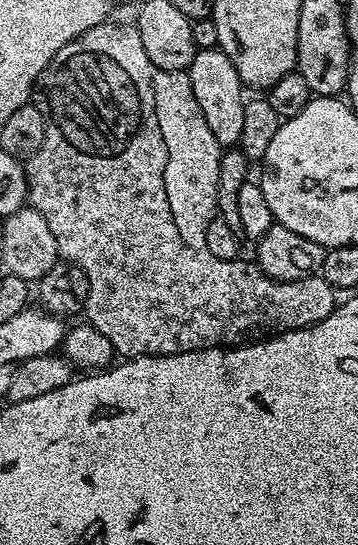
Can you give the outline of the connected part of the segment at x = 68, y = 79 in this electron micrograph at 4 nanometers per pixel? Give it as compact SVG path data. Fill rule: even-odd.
M114 21L101 22L96 28L88 28L88 32L81 34L76 40L64 44L64 48L56 52L48 68L44 68L44 72L38 77L36 105L38 111L47 118L44 144L40 144L38 151L25 163L29 209L38 210L40 216L48 220L52 236L56 236L59 259L76 264L88 280L85 321L94 326L96 332L108 336L115 355L126 360L143 358L149 354L183 354L197 350L244 346L252 342L261 342L264 338L274 338L284 332L320 324L320 320L332 313L336 305L336 291L326 283L325 278L311 276L277 282L261 270L257 261L242 262L243 260L238 258L220 260L220 256L212 256L208 249L206 229L218 209L217 186L223 147L218 145L216 136L212 136L208 120L204 120L204 112L200 112L200 104L196 104L196 92L192 92L189 73L156 68L156 64L148 60L148 52L144 52L137 25L125 26L122 22Z

